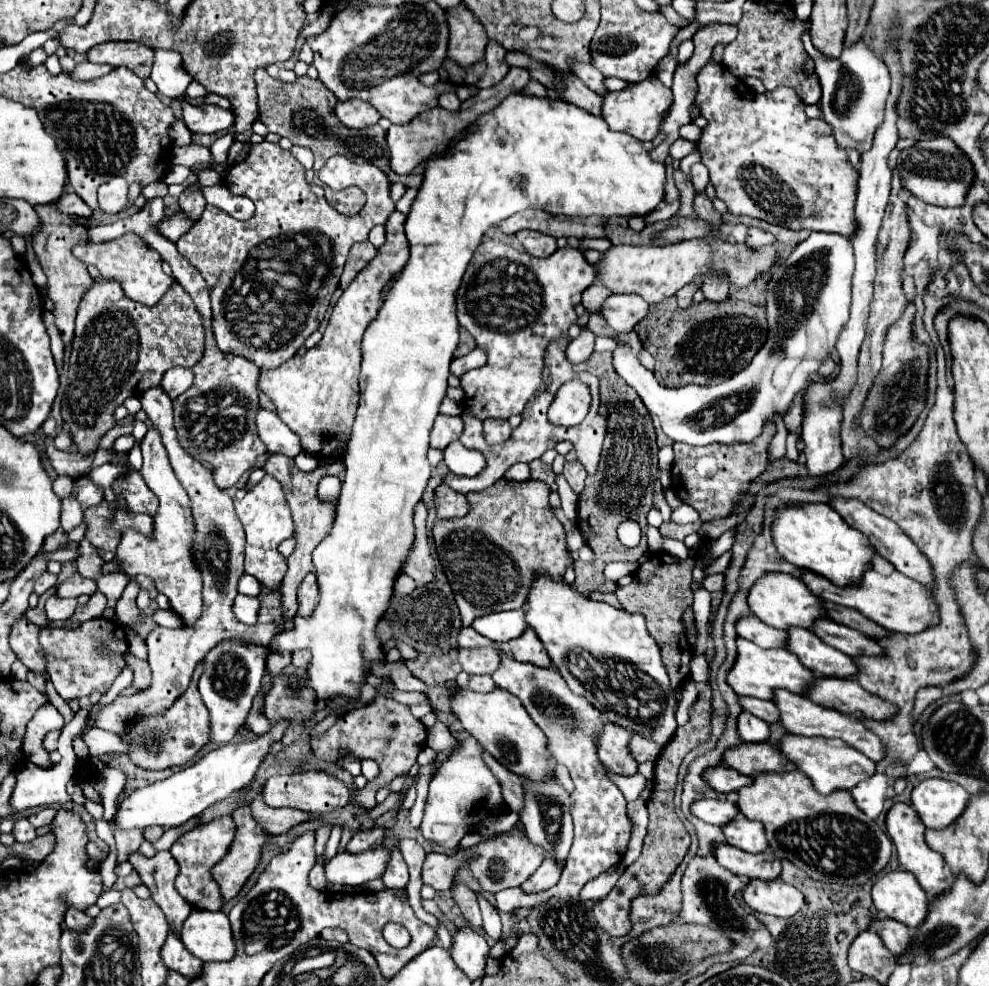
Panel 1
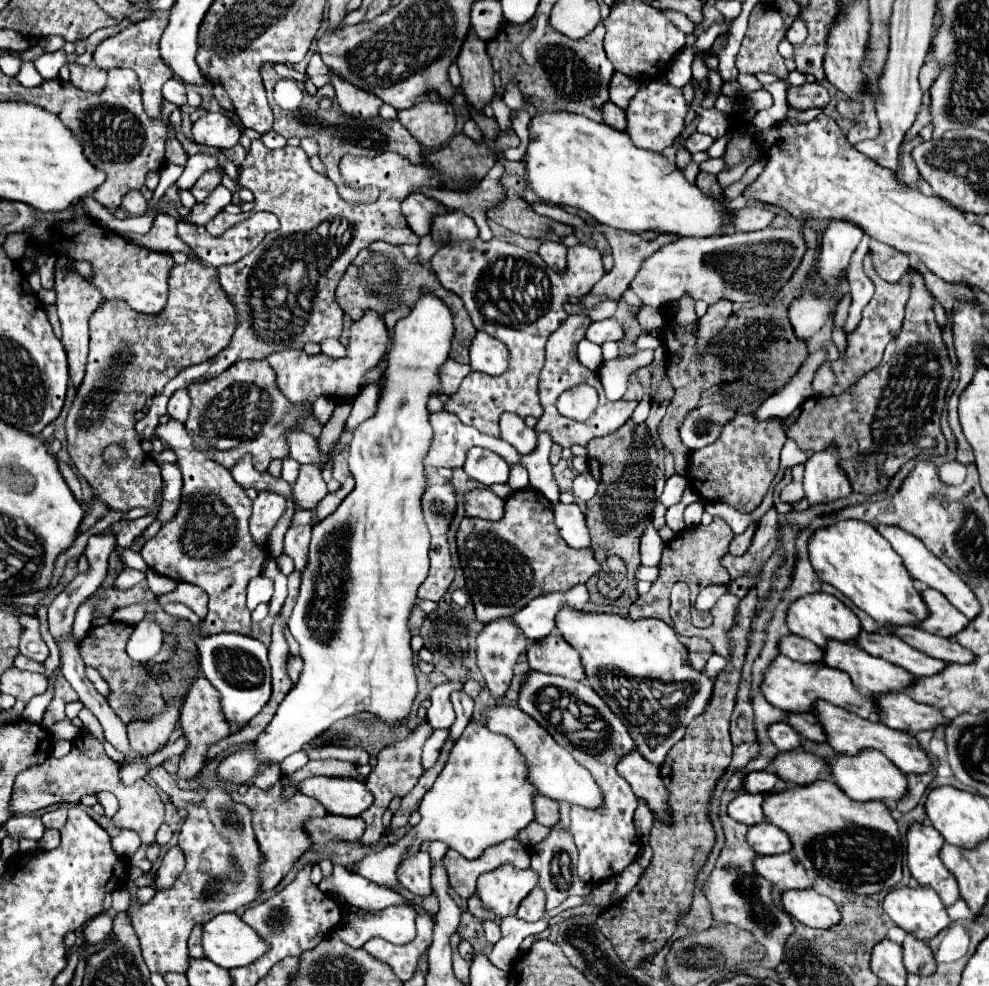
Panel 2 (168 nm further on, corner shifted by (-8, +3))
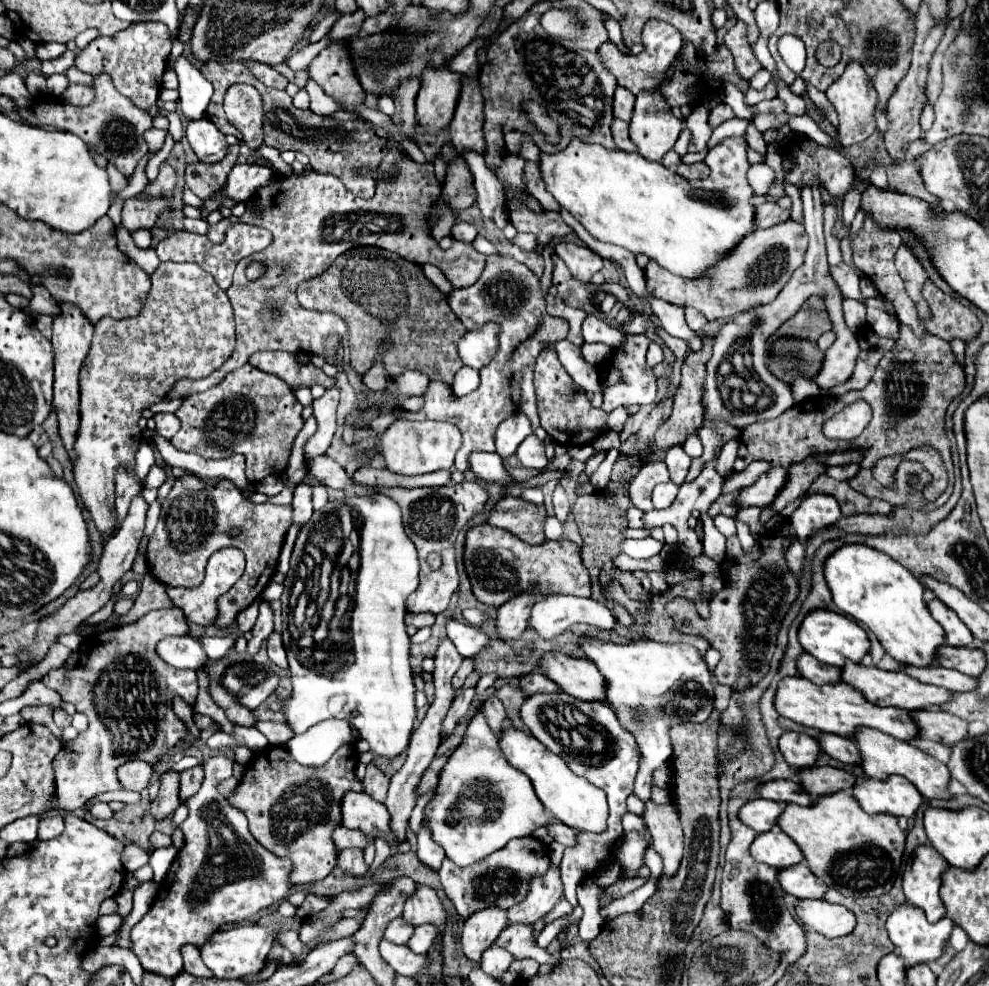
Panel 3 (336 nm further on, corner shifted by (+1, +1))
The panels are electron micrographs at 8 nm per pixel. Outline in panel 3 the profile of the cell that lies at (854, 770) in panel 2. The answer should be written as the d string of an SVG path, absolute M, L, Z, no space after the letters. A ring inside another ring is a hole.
M898 775L886 779L856 777L852 795L868 813L890 813L894 817L914 817L922 803L918 789Z

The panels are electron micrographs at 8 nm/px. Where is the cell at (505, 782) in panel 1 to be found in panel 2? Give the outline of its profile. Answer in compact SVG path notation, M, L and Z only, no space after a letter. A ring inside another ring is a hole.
M543 795L535 797L535 821L539 821L541 825L553 827L555 823L559 823L559 803L551 801Z

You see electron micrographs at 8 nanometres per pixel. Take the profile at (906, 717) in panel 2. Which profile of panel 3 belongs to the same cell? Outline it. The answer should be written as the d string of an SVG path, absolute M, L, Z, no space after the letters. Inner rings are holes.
M914 711L912 721L920 731L916 739L932 739L944 745L952 745L968 735L968 723L946 711Z

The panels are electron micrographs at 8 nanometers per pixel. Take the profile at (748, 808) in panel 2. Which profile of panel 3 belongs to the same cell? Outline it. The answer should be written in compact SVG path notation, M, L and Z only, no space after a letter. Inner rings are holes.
M754 799L740 807L738 819L742 819L742 823L752 827L754 831L764 833L776 825L780 813L782 813L782 803L768 799Z

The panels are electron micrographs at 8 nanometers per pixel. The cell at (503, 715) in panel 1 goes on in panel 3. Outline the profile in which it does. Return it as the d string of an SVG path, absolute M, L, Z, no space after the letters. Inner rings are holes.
M506 727L506 729L502 729L502 735L498 735L498 737L500 737L506 759L516 769L520 769L522 773L526 773L530 777L538 799L556 819L560 819L562 823L566 823L574 829L582 829L582 831L602 833L606 829L608 803L606 803L604 791L598 791L598 787L594 787L592 783L586 783L586 779L574 775L560 755L546 749L532 735L524 733L516 727Z

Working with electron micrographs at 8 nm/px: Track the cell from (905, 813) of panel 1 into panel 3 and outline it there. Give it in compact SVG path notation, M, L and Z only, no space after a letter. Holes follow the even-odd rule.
M918 845L904 869L904 895L906 901L924 909L930 923L946 915L946 907L938 895L942 885L942 871L948 869L946 859L930 845Z

